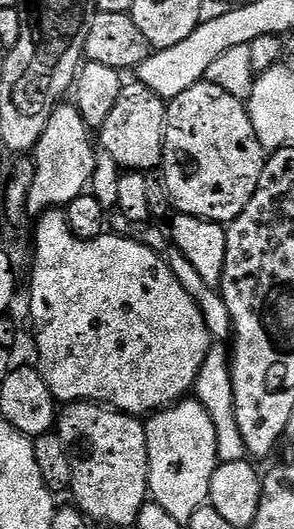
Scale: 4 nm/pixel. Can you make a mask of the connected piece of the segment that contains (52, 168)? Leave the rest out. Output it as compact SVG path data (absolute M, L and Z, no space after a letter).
M67 102L60 104L56 108L55 113L49 118L49 122L45 126L45 134L41 134L41 138L33 150L35 177L27 199L28 213L39 212L38 214L43 214L48 210L62 209L64 206L72 204L77 197L84 195L88 191L93 167L93 152L92 149L87 149L85 141L71 140L71 116L73 120L72 105Z

